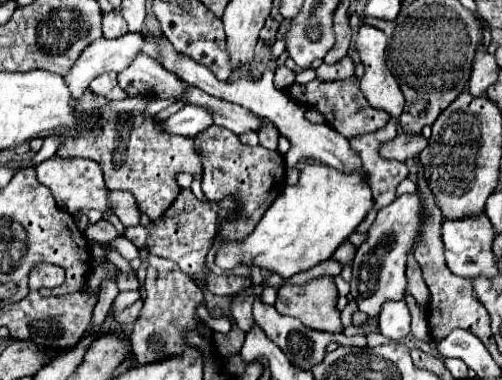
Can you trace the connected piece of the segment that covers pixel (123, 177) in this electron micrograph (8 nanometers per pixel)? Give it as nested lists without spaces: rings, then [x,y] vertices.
[[[126,96],[124,100],[104,104],[100,110],[92,112],[92,116],[96,116],[94,128],[100,128],[100,134],[72,134],[58,146],[56,156],[82,156],[98,162],[106,188],[132,192],[140,202],[140,210],[154,222],[160,214],[164,214],[164,210],[172,204],[172,200],[176,200],[180,192],[176,176],[180,172],[192,176],[202,174],[202,164],[200,156],[196,156],[194,138],[168,136],[168,132],[160,130],[162,120],[156,120],[154,116],[144,112],[150,102],[152,96]]]

